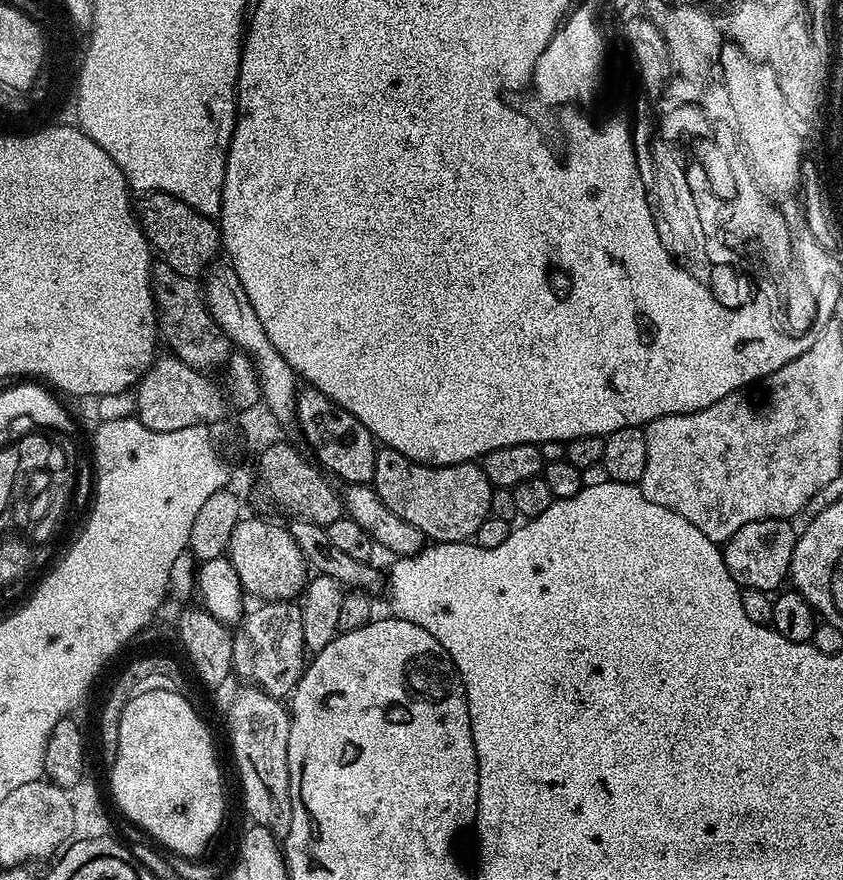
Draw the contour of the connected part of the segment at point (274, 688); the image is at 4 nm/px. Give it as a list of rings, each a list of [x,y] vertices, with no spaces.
[[[286,600],[261,603],[235,625],[232,632],[232,672],[249,676],[255,687],[277,698],[291,697],[306,667],[300,605]]]

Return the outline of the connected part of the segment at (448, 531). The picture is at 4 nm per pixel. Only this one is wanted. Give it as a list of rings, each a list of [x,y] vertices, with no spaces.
[[[381,447],[374,462],[374,478],[371,487],[376,490],[376,497],[386,505],[398,518],[402,518],[410,526],[414,526],[429,541],[437,544],[463,544],[475,537],[478,526],[490,515],[492,507],[493,486],[486,478],[483,467],[479,463],[466,464],[420,464],[416,460],[398,454],[398,450]]]

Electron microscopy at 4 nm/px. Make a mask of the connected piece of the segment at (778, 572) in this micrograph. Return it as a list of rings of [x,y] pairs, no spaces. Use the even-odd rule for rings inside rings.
[[[791,519],[750,522],[742,526],[742,530],[738,530],[723,545],[726,570],[730,570],[734,582],[740,585],[741,589],[772,594],[781,587],[779,584],[783,580],[785,583],[789,579],[788,567],[792,561],[798,535],[797,529],[792,529],[792,523]]]

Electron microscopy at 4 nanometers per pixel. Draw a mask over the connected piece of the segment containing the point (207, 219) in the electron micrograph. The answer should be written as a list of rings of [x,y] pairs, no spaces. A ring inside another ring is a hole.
[[[149,192],[138,204],[140,229],[146,234],[149,244],[162,255],[163,263],[178,270],[183,276],[200,278],[208,268],[208,263],[221,251],[220,229],[217,221],[210,216],[198,214],[198,210],[188,208],[186,202],[165,192]]]

